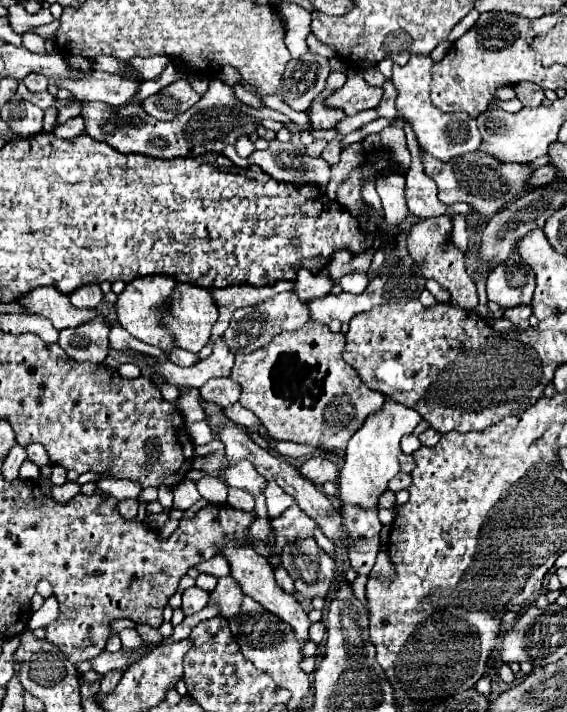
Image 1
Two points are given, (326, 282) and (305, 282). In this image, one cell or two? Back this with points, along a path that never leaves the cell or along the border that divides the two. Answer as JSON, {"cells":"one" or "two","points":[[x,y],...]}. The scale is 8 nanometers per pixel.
{"cells":"one","points":[[315,285]]}

